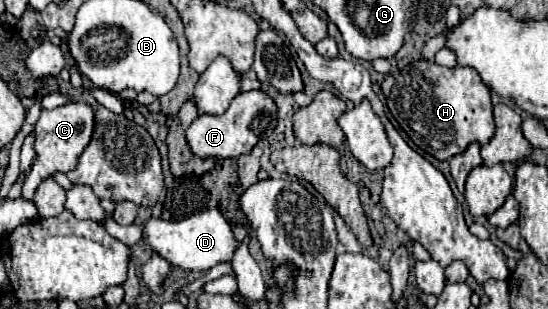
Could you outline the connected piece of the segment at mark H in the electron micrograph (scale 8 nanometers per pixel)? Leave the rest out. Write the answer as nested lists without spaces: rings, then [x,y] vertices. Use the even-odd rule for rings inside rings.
[[[417,60],[395,74],[387,74],[381,90],[387,98],[387,108],[401,130],[419,150],[437,160],[449,160],[455,154],[461,154],[471,142],[485,144],[495,134],[491,90],[483,84],[475,68],[445,68],[435,62]]]

